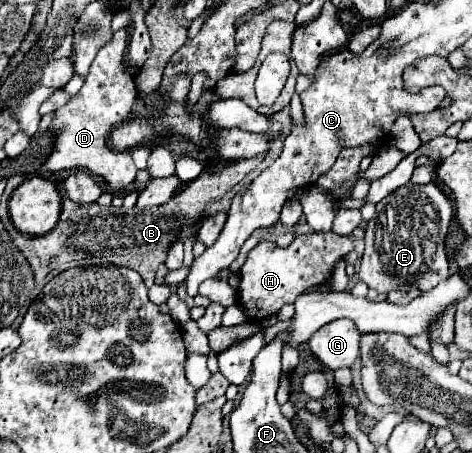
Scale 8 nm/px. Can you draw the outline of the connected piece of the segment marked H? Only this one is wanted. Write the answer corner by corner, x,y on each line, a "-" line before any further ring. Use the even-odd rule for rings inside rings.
326,233
298,235
288,247
278,247
272,241
260,241
248,255
244,267
240,269
240,303
248,315
250,323
260,323
272,313
278,313
284,303
294,303
294,299
318,285
324,285
334,271
334,265
354,249
350,237

